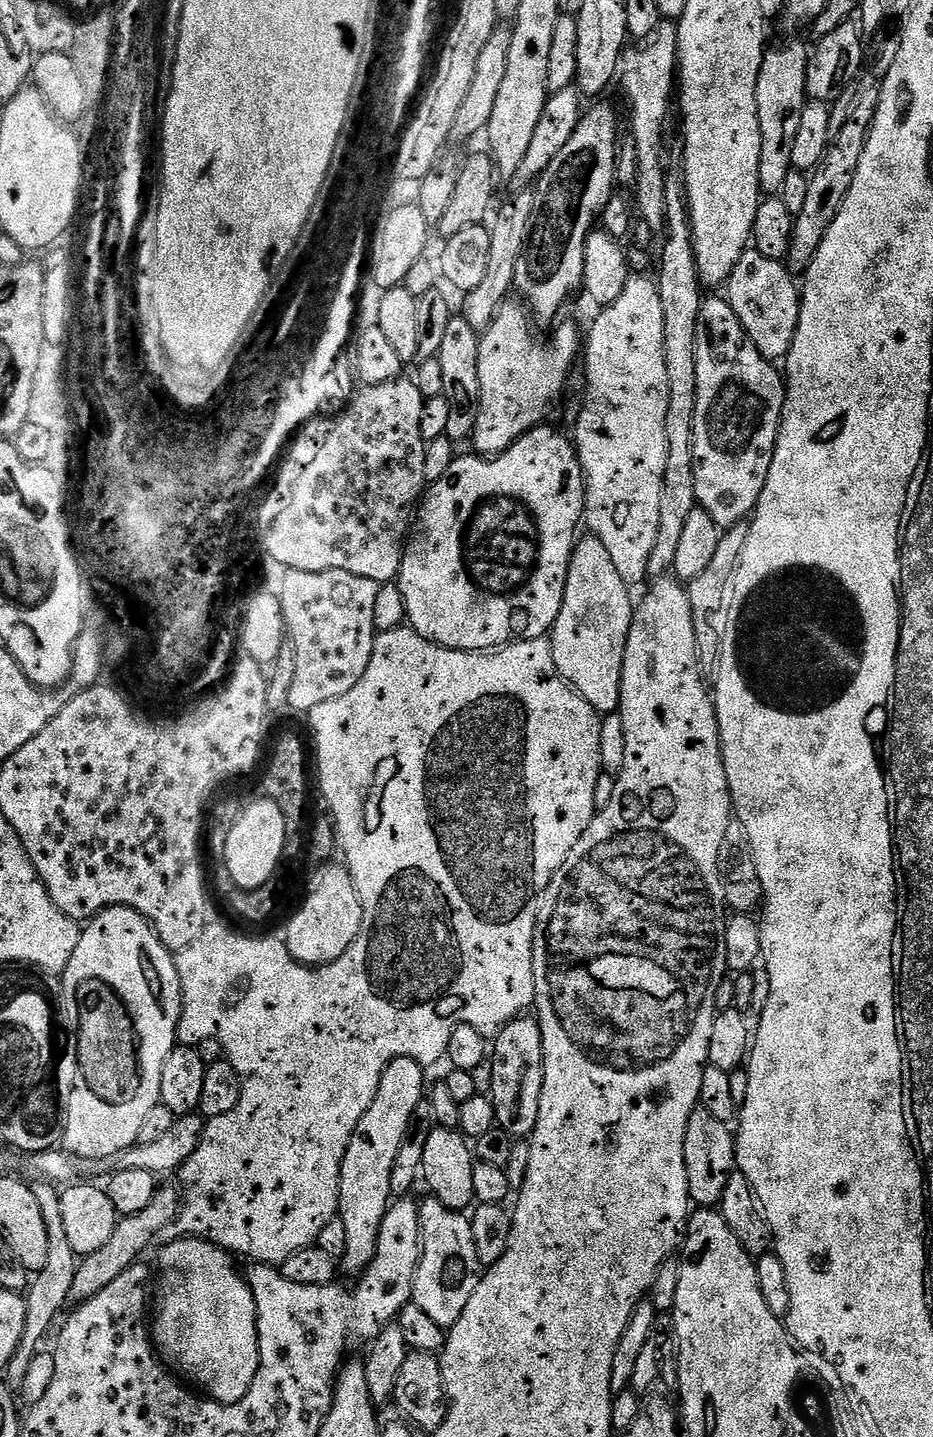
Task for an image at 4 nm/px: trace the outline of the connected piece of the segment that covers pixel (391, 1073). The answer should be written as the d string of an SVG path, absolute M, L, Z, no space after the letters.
M408 1056L393 1058L382 1070L378 1082L378 1094L370 1102L370 1110L362 1114L350 1146L342 1158L340 1171L340 1211L338 1215L346 1225L346 1250L339 1257L338 1268L351 1278L359 1278L368 1268L378 1248L378 1230L382 1230L382 1218L393 1199L390 1190L390 1170L394 1170L394 1158L398 1158L398 1149L402 1147L402 1138L406 1138L406 1126L410 1126L410 1114L425 1099L424 1072L419 1060Z

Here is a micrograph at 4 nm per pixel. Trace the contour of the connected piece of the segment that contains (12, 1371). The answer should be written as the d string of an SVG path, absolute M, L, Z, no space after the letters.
M36 1182L32 1184L34 1198L38 1201L38 1207L42 1213L42 1222L46 1222L47 1253L46 1262L42 1270L35 1273L34 1279L28 1285L28 1291L24 1296L26 1306L26 1326L22 1330L22 1342L10 1358L6 1369L6 1383L9 1388L19 1390L32 1368L32 1359L40 1348L40 1343L48 1336L48 1331L57 1323L56 1315L63 1313L69 1307L70 1285L74 1282L74 1270L78 1259L76 1252L66 1239L66 1226L62 1222L62 1206L60 1205L60 1192L57 1185L51 1182Z

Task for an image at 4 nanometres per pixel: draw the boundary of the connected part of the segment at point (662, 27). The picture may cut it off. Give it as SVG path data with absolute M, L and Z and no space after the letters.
M661 19L660 24L654 30L650 30L650 34L646 34L646 38L642 38L631 46L625 47L623 56L620 57L620 71L618 73L618 84L624 87L624 92L628 95L628 112L632 115L632 132L630 138L634 142L634 150L636 151L636 183L634 191L636 191L636 200L634 196L634 208L638 213L639 219L649 220L651 222L659 221L666 214L666 167L664 168L664 123L668 120L668 107L673 107L674 93L678 88L678 30L673 21Z

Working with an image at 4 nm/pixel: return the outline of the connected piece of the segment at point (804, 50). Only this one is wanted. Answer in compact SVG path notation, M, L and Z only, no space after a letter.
M800 40L789 44L769 47L762 58L762 70L758 70L758 82L754 90L754 102L758 102L758 126L762 130L762 158L758 162L758 182L761 193L779 194L786 182L786 174L794 171L791 150L802 110L810 97L806 86L808 73L809 45Z

